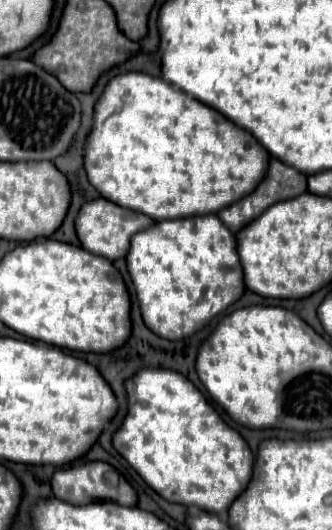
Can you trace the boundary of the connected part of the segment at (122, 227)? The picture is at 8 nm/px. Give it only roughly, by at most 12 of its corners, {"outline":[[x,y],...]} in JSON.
{"outline":[[104,198],[88,200],[74,228],[84,250],[124,258],[152,222]]}

